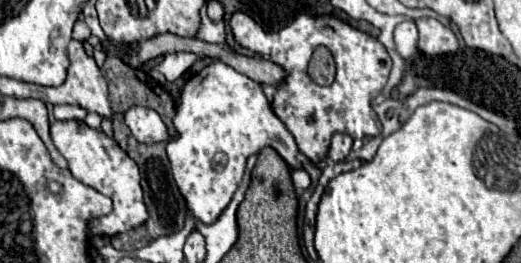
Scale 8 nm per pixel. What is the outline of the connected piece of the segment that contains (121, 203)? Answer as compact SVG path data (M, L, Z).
M76 119L52 121L50 135L56 149L66 157L68 169L72 171L72 175L84 185L90 185L92 189L100 191L102 195L108 195L114 201L112 213L90 223L92 235L114 237L114 235L132 231L134 227L140 227L144 225L144 221L148 221L146 205L142 199L138 165L134 159L130 159L128 153L124 153L124 149L120 149L120 145L116 145L112 137L108 137L102 129L92 129L84 121L76 121Z

